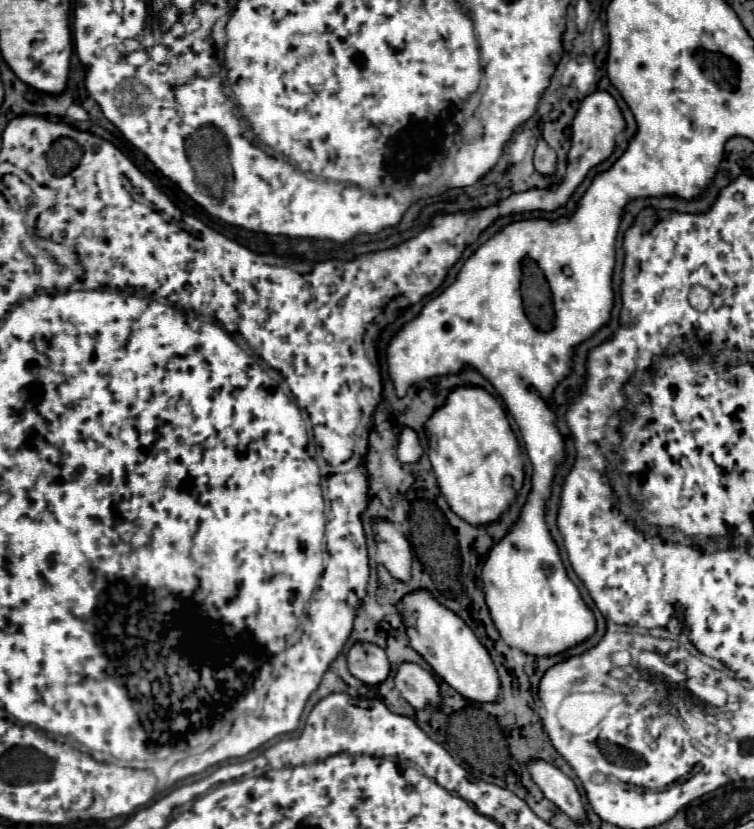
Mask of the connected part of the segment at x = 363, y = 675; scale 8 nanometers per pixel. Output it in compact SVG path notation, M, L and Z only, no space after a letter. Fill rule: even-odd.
M357 643L347 653L351 675L367 685L383 683L391 673L391 663L385 651L373 643Z

